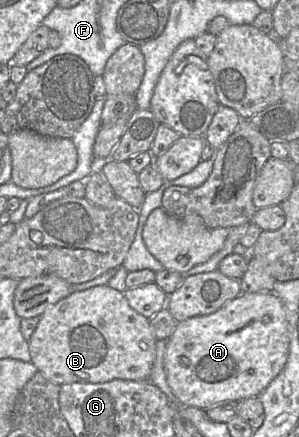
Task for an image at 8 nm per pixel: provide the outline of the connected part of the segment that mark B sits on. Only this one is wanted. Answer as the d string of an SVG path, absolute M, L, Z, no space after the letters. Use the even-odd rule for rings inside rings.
M108 285L94 286L69 296L49 306L28 340L31 362L51 382L64 385L75 382L105 383L115 379L149 380L155 359L157 338L150 319L129 305L124 292Z

